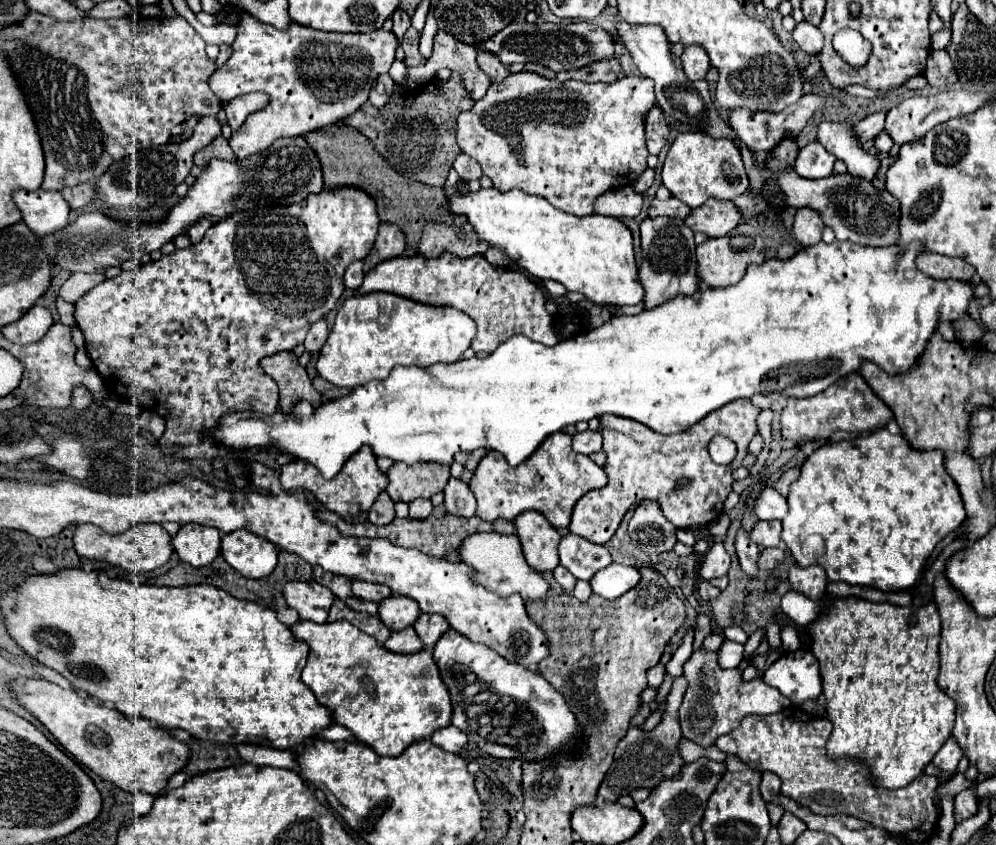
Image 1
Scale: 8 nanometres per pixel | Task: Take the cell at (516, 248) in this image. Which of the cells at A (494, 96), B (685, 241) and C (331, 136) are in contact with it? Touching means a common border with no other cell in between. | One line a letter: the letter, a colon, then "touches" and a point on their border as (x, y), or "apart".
A: touches (544, 198)
B: touches (641, 283)
C: touches (449, 205)

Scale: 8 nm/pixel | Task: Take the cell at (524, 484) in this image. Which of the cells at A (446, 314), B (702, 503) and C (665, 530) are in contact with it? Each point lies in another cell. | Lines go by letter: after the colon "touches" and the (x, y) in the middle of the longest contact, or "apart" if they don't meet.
A: apart
B: touches (586, 493)
C: apart

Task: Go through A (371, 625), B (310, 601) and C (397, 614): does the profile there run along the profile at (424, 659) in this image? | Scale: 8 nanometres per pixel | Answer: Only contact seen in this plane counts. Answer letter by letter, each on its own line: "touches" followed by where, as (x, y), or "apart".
A: touches (368, 634)
B: touches (313, 621)
C: apart

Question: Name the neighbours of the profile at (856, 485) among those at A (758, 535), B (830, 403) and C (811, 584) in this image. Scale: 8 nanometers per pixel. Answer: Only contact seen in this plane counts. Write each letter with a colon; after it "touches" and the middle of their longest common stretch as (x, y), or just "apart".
A: touches (781, 532)
B: touches (872, 431)
C: touches (817, 565)

